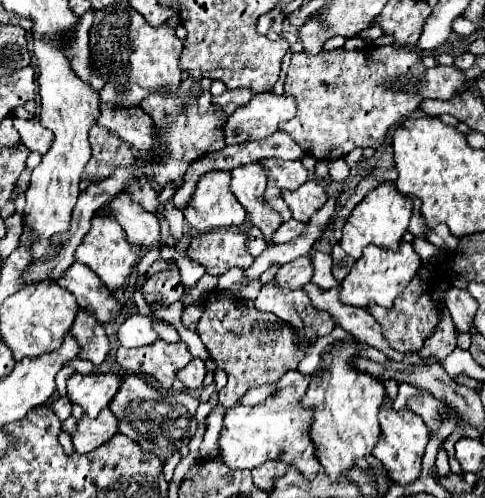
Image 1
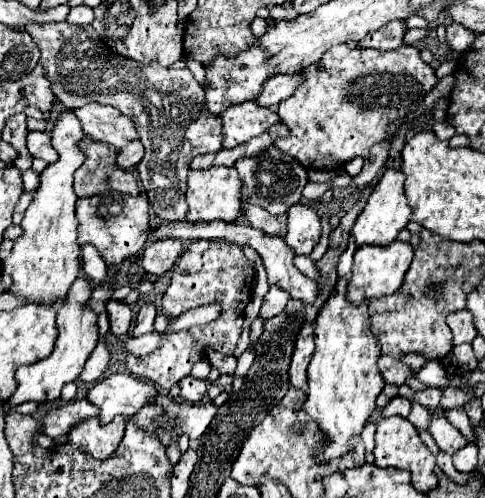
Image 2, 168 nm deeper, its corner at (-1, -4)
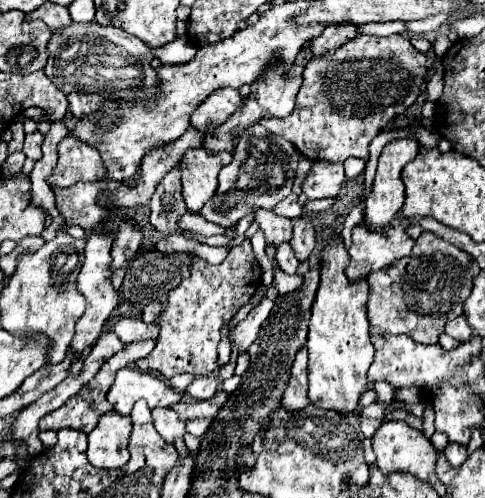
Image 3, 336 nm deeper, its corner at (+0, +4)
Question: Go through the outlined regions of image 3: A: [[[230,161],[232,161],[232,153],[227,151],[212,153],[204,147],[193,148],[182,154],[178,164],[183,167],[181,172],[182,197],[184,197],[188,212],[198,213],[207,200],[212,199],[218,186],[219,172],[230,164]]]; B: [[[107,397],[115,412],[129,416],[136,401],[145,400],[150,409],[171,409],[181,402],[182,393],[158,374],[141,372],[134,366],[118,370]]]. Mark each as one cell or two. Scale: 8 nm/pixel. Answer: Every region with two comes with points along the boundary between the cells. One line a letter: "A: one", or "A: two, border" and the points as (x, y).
A: one
B: one

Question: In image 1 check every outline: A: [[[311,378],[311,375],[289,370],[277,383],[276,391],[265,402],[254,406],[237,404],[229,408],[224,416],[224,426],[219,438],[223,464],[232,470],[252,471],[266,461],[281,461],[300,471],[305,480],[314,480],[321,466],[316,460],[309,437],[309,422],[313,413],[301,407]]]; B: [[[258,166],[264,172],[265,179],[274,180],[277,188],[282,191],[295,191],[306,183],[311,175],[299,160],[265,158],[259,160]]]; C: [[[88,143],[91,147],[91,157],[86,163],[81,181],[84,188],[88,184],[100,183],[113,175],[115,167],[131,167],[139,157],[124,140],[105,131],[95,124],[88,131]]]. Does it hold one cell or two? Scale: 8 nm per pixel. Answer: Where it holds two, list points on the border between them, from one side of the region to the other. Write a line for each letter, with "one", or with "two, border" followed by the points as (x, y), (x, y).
A: one
B: one
C: one

